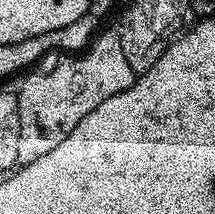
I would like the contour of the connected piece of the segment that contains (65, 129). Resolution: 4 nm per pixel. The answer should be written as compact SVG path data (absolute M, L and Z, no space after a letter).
M119 31L103 32L79 54L64 58L66 60L54 65L49 72L36 72L21 82L18 87L18 114L22 118L18 145L20 164L29 164L42 158L42 154L50 154L90 110L132 83L134 73L130 62L126 62L126 54L122 54Z

